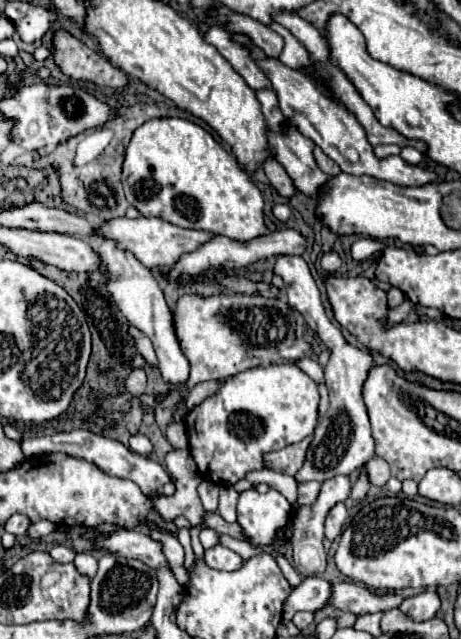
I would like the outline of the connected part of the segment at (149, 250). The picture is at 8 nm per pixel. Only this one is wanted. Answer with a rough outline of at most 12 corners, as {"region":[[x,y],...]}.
{"region":[[161,218],[99,226],[147,268],[171,268],[213,240]]}

